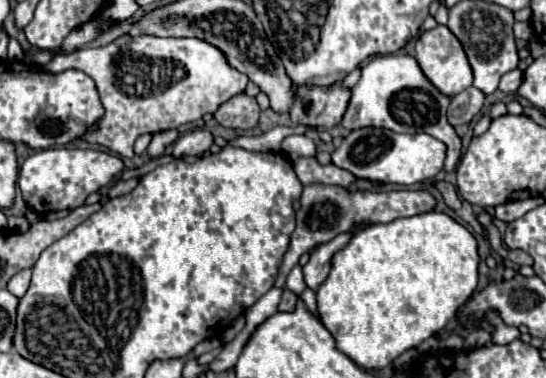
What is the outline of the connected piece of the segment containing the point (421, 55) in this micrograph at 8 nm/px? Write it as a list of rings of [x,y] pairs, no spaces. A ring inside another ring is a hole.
[[[436,26],[428,32],[422,32],[416,40],[416,60],[424,72],[424,76],[448,98],[454,98],[458,92],[472,86],[472,68],[466,60],[466,54],[458,42],[458,38],[448,30],[448,26]]]

